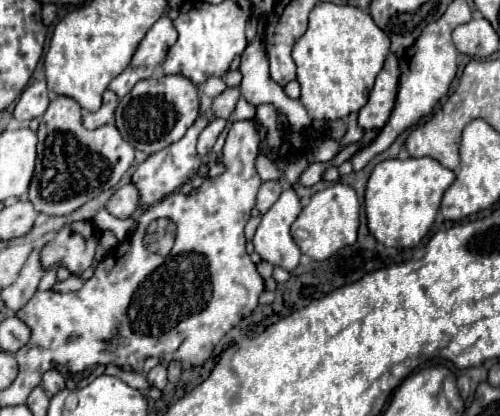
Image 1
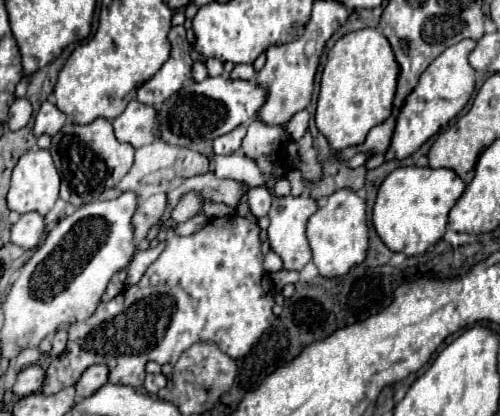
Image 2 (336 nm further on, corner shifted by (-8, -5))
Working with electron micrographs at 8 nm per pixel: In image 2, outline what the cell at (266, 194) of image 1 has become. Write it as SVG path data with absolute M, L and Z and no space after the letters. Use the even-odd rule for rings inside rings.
M258 186L258 188L248 190L248 206L256 218L262 218L268 214L270 202L272 202L272 192L266 186Z

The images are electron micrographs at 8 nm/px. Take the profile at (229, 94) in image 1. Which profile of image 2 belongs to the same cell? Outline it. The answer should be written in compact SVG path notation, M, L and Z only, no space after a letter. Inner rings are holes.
M236 64L234 70L230 72L230 78L240 78L240 80L252 80L254 78L254 68L250 64Z

